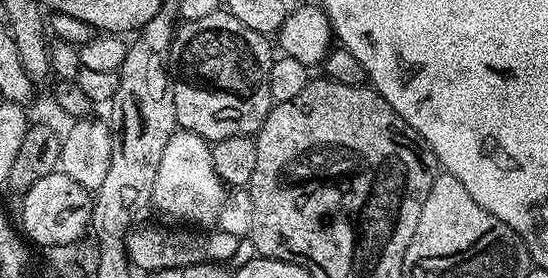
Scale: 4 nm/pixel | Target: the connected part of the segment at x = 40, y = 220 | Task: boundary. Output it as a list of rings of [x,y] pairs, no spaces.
[[[59,170],[47,174],[47,178],[39,178],[39,182],[28,188],[20,200],[22,224],[20,227],[33,244],[35,242],[41,248],[49,248],[45,250],[65,248],[68,244],[83,239],[90,231],[94,197],[86,188],[79,186],[79,182],[67,178],[67,174]]]

